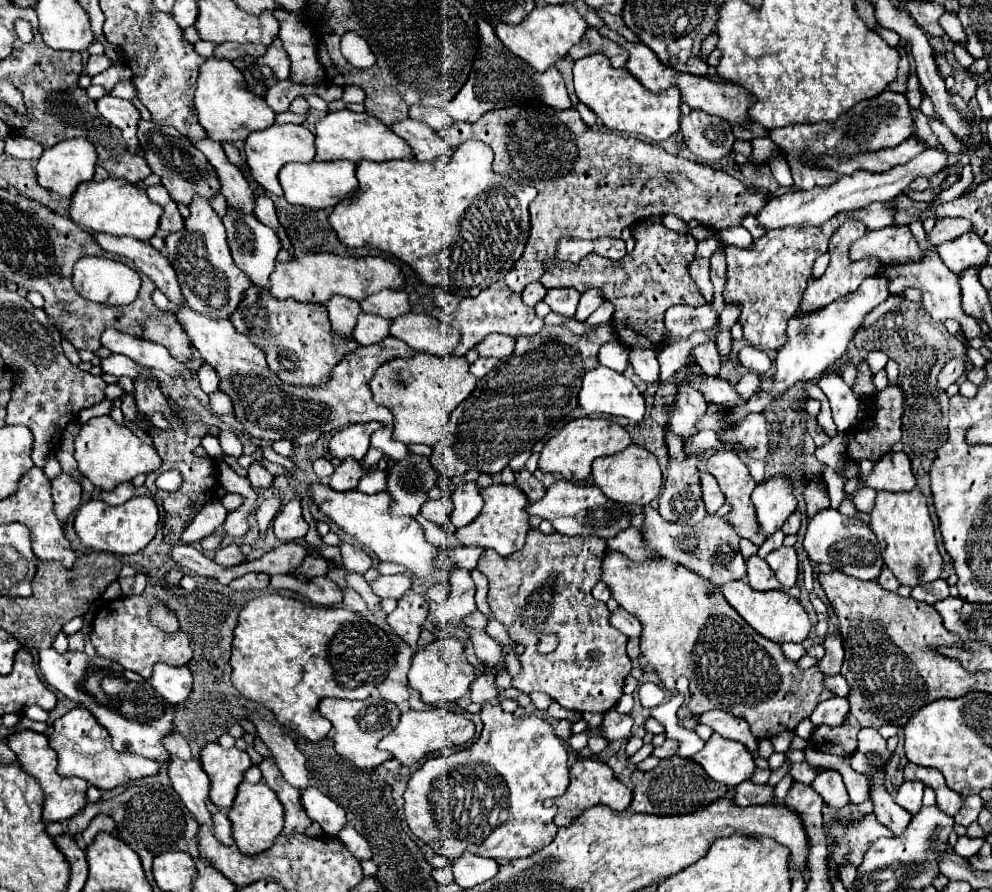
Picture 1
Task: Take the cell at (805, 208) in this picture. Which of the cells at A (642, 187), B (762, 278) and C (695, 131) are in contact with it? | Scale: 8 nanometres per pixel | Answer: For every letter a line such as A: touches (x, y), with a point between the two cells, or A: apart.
A: touches (764, 206)
B: touches (811, 223)
C: apart

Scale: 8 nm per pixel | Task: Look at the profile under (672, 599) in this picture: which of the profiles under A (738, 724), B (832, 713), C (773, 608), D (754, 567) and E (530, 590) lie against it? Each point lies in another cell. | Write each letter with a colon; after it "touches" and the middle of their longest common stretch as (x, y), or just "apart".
A: touches (733, 715)
B: touches (820, 703)
C: touches (745, 620)
D: apart
E: touches (601, 564)

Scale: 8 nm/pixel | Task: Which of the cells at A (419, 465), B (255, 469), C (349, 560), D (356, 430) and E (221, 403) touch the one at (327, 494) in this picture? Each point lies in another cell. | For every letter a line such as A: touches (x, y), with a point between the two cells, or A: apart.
A: touches (393, 514)
B: apart
C: touches (366, 550)
D: apart
E: apart

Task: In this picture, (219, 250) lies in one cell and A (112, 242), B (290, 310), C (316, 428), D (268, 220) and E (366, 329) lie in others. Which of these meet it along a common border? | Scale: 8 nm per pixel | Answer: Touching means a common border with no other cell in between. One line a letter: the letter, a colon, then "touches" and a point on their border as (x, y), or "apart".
A: touches (177, 279)
B: touches (241, 301)
C: touches (203, 314)
D: apart
E: apart

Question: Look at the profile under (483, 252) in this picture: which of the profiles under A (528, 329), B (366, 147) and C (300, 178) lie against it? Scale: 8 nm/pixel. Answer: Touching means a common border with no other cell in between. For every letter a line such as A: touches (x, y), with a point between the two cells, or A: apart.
A: touches (487, 287)
B: touches (383, 161)
C: touches (340, 201)

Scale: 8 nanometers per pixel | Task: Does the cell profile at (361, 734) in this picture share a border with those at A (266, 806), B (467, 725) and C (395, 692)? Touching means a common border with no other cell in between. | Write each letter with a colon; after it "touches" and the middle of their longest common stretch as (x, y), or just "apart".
A: apart
B: touches (386, 735)
C: touches (389, 700)

